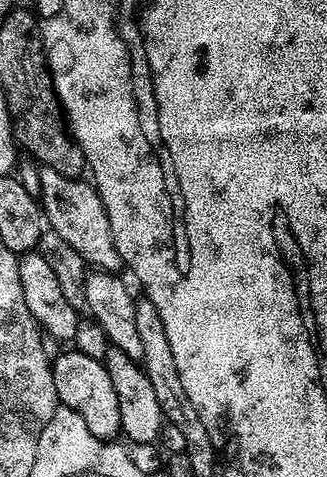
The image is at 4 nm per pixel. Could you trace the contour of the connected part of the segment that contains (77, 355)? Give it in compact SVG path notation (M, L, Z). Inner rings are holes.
M74 348L64 349L51 364L53 384L57 388L60 403L68 406L81 420L85 420L89 432L102 442L118 439L121 434L121 408L117 404L117 392L113 388L113 380L109 380L109 372L103 362L93 360L93 356L85 356L85 352Z

